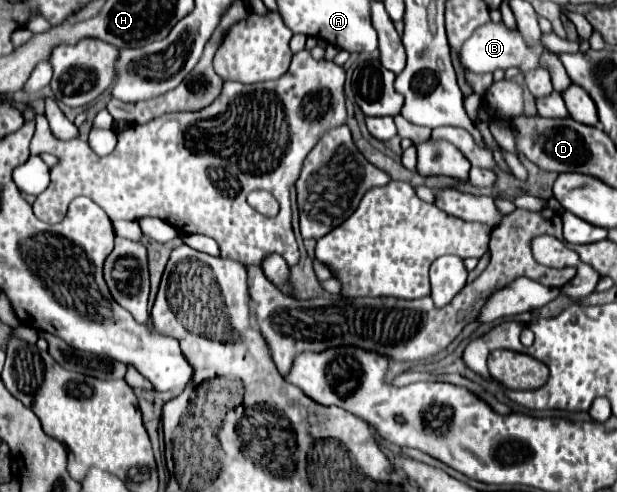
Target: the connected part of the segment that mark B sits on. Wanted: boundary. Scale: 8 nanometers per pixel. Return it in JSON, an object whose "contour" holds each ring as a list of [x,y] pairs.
{"contour":[[[502,21],[498,23],[486,23],[474,31],[474,35],[462,45],[460,49],[460,63],[464,69],[474,73],[494,73],[496,69],[510,69],[518,67],[522,73],[534,71],[534,67],[542,67],[540,59],[544,55],[546,47],[540,43],[528,45],[520,33],[520,29],[508,29]]]}

